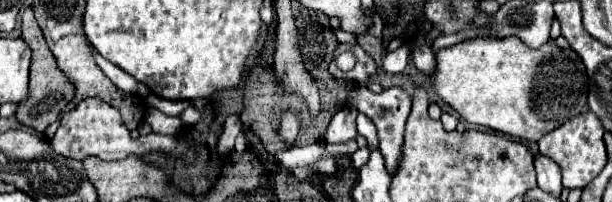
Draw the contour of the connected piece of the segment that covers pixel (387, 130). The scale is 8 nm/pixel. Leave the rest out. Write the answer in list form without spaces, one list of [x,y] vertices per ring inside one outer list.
[[[359,86],[359,88],[349,92],[349,106],[353,106],[357,112],[361,112],[367,118],[373,120],[373,124],[377,128],[377,138],[379,138],[379,150],[381,150],[381,154],[385,158],[389,174],[393,174],[399,160],[401,160],[403,130],[405,130],[405,122],[407,122],[407,116],[409,116],[409,110],[411,110],[411,96],[399,86],[383,90],[381,94],[371,92],[367,86]]]

